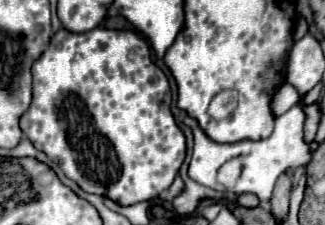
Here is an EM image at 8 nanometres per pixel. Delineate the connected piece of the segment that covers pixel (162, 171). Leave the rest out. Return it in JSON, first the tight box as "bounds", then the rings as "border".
{"bounds":[20,28,186,206],"border":[[[94,28],[90,32],[84,32],[84,34],[74,34],[74,32],[68,32],[68,30],[58,30],[52,40],[50,40],[50,46],[46,48],[46,52],[34,62],[32,66],[32,76],[34,76],[34,82],[32,82],[32,104],[30,108],[24,112],[24,116],[20,118],[20,128],[22,132],[30,138],[30,142],[42,150],[50,160],[58,162],[60,168],[64,170],[64,174],[78,182],[78,186],[86,192],[94,192],[94,194],[104,194],[112,200],[116,200],[118,204],[122,206],[128,206],[128,204],[136,204],[136,202],[144,202],[144,200],[152,200],[156,196],[160,196],[164,190],[168,190],[184,162],[184,156],[186,156],[186,138],[184,134],[180,132],[180,128],[176,126],[174,122],[174,116],[170,112],[170,104],[172,104],[172,94],[170,94],[170,84],[164,76],[164,72],[152,62],[152,56],[150,56],[150,46],[146,44],[146,40],[132,32],[132,30],[108,30],[108,28]]]}

